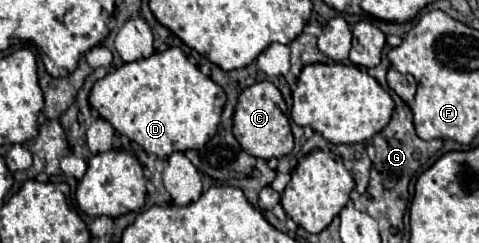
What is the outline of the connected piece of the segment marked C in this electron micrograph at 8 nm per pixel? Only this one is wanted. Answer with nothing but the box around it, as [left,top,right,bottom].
[232,82,294,158]

